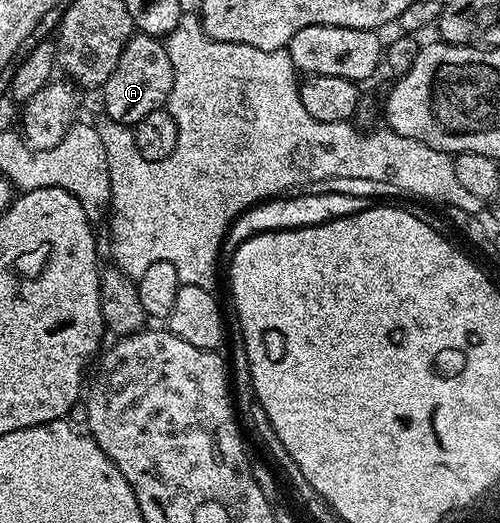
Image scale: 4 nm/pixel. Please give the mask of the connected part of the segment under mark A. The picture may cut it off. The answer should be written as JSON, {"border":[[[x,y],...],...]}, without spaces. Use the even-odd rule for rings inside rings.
{"border":[[[133,33],[126,48],[122,48],[122,56],[118,56],[114,72],[110,72],[110,80],[106,80],[102,87],[107,121],[135,127],[137,122],[150,116],[150,112],[161,109],[167,103],[173,84],[174,68],[170,64],[167,45],[149,34]]]}

